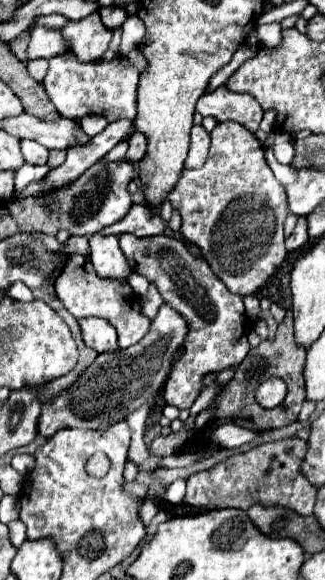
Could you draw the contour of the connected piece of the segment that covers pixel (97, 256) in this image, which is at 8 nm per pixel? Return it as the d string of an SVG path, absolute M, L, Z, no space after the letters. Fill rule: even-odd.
M93 233L89 237L89 259L95 267L95 271L101 277L109 279L119 279L125 281L131 273L131 267L125 261L123 251L119 249L119 239L117 237L103 237L103 233Z

